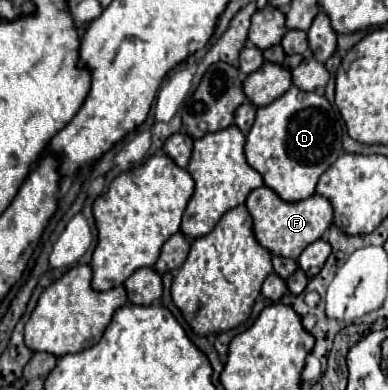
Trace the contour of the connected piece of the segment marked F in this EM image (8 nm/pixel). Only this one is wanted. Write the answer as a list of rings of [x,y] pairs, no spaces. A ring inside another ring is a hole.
[[[258,187],[246,199],[246,209],[252,217],[252,231],[256,241],[272,255],[298,259],[306,245],[318,241],[322,233],[332,225],[332,205],[320,195],[312,195],[304,201],[286,203],[272,189]]]

